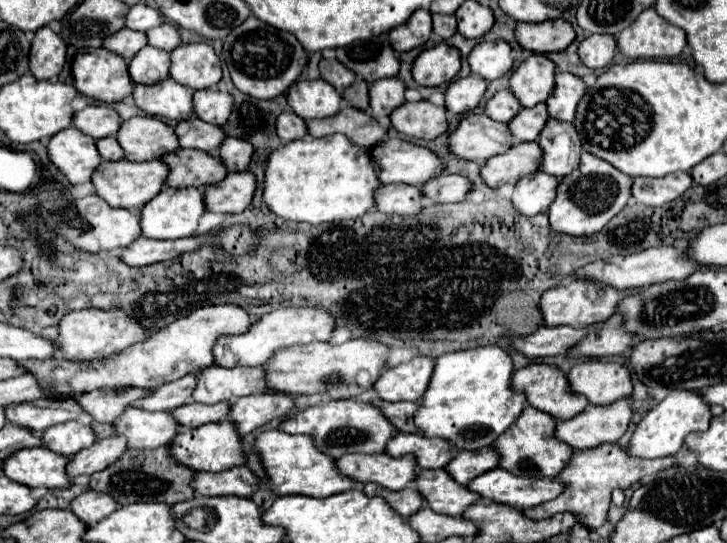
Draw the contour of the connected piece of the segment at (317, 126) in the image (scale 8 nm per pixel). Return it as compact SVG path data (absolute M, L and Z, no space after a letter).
M344 106L334 118L322 118L322 120L310 120L308 122L308 134L314 138L330 136L336 132L346 134L350 140L358 142L358 146L372 148L378 142L382 142L386 128L380 126L364 110L358 110L352 106Z

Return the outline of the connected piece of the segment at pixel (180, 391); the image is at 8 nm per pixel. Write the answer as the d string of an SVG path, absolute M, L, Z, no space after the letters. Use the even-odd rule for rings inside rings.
M188 374L186 378L180 378L180 380L162 384L158 388L154 388L150 394L146 394L144 398L136 400L132 406L134 408L142 408L142 410L170 412L170 410L178 408L180 404L190 402L194 382L196 382L196 378L192 374Z

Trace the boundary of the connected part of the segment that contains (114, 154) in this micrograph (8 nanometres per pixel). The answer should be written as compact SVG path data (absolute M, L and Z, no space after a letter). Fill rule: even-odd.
M108 136L96 142L98 152L102 156L102 160L122 160L124 158L124 150L118 146L116 136Z

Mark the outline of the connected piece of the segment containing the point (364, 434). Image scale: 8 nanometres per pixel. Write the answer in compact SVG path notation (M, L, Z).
M332 400L328 404L320 404L320 406L308 406L306 410L300 410L292 416L288 416L278 430L288 432L288 434L306 434L314 440L314 446L338 460L344 454L376 454L376 452L384 452L384 446L388 442L388 438L394 434L394 428L390 428L390 424L386 422L386 418L382 418L382 414L378 414L378 410L374 410L374 406L370 406L368 402L354 402L354 400Z

